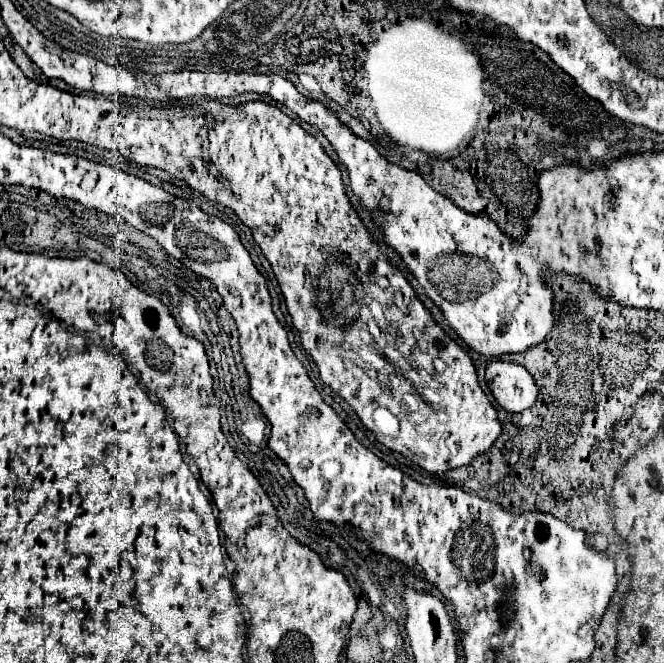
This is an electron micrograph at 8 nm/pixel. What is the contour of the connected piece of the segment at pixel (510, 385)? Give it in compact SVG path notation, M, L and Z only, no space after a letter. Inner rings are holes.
M493 360L485 370L491 394L507 412L523 412L533 406L539 388L533 376L513 362Z

